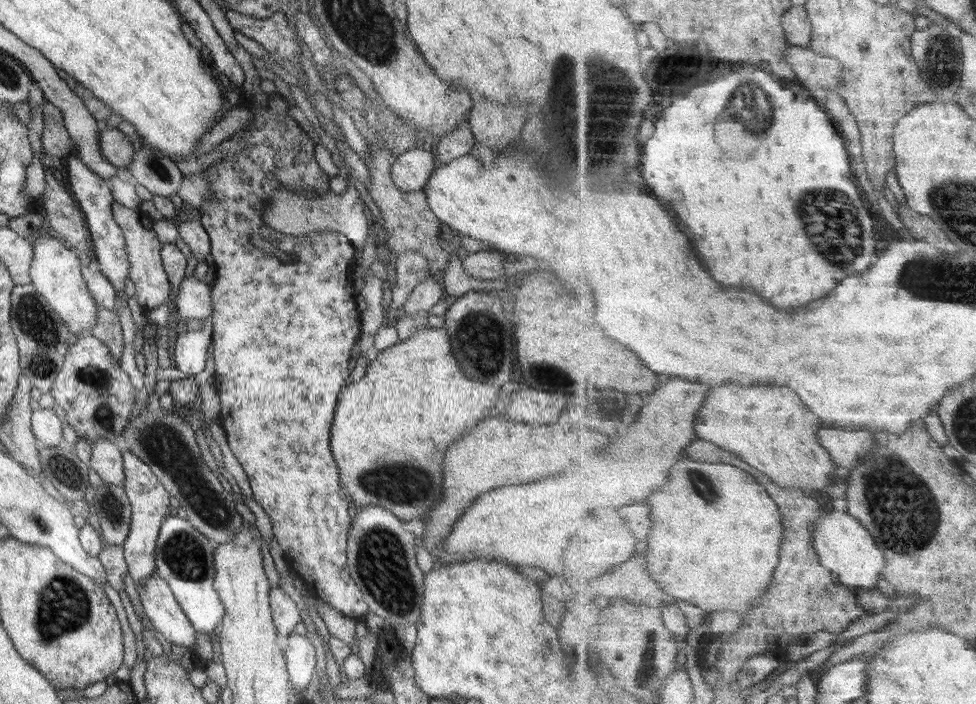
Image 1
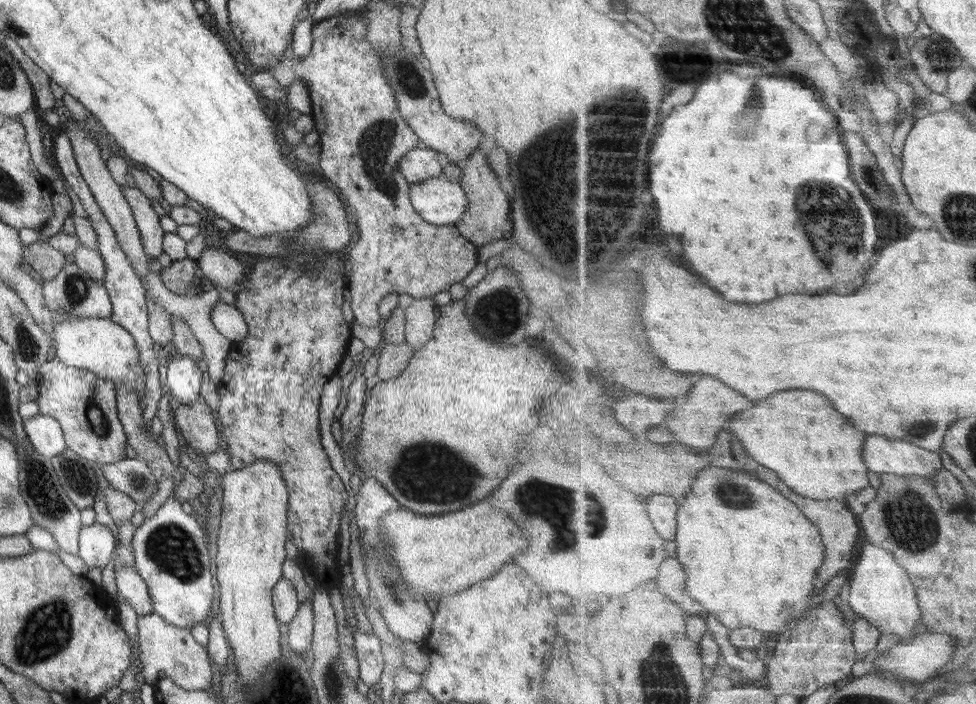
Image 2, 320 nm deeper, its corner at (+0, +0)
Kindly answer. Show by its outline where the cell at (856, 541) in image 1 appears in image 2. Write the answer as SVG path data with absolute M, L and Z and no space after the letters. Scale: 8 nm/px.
M863 542L859 548L859 559L852 571L849 583L849 605L883 632L897 634L900 640L916 636L923 630L920 620L922 610L915 591L914 583L909 580L903 566L897 564L889 550L883 550L873 543Z

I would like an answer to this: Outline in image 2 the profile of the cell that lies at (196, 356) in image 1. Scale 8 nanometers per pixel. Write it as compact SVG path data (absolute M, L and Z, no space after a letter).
M169 353L164 357L166 363L166 387L169 388L172 398L176 398L180 404L191 404L199 397L199 385L204 373L184 354Z

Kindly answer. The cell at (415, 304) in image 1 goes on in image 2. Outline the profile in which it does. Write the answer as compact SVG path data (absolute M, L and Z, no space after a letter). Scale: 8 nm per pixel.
M428 297L413 299L404 308L404 318L404 342L414 351L419 350L432 339L432 328L436 321L432 302Z

